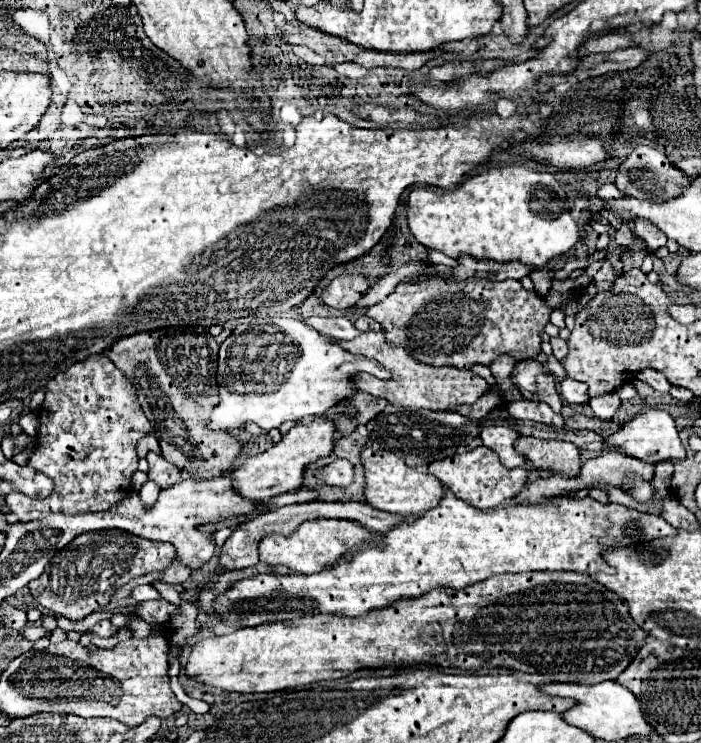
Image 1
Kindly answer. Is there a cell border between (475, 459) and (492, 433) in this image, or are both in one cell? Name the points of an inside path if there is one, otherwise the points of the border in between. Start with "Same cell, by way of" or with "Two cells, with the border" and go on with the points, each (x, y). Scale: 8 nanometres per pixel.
Two cells, with the border (484, 445), (500, 457), (504, 466), (508, 468), (522, 467), (530, 470)

